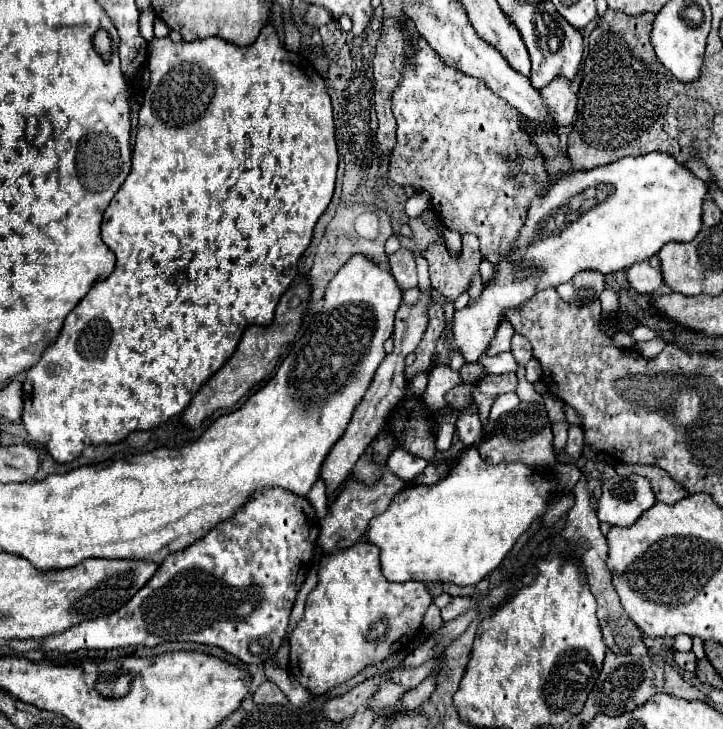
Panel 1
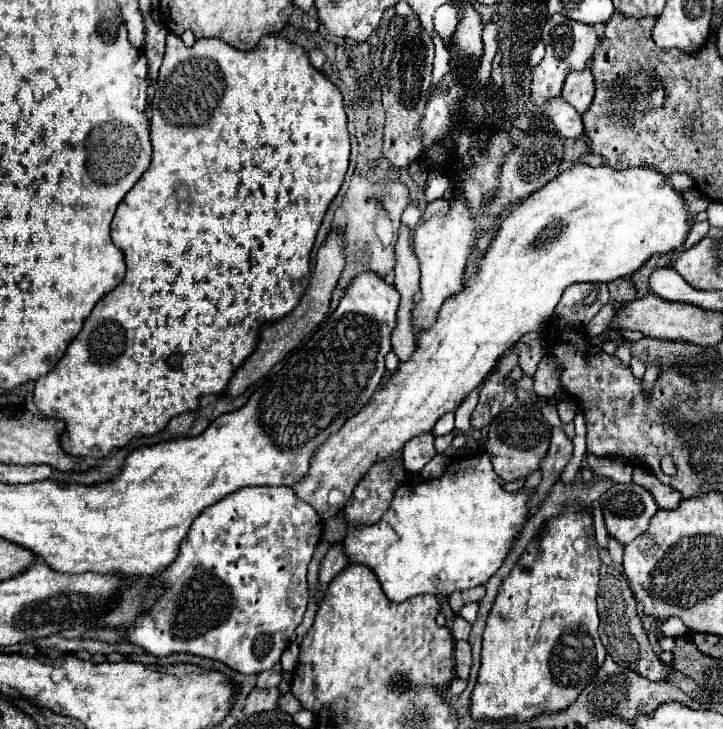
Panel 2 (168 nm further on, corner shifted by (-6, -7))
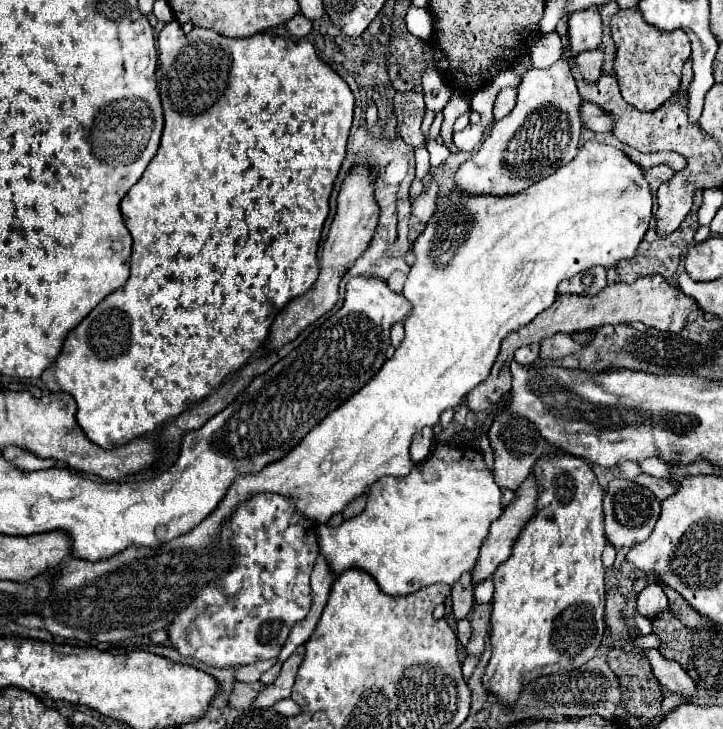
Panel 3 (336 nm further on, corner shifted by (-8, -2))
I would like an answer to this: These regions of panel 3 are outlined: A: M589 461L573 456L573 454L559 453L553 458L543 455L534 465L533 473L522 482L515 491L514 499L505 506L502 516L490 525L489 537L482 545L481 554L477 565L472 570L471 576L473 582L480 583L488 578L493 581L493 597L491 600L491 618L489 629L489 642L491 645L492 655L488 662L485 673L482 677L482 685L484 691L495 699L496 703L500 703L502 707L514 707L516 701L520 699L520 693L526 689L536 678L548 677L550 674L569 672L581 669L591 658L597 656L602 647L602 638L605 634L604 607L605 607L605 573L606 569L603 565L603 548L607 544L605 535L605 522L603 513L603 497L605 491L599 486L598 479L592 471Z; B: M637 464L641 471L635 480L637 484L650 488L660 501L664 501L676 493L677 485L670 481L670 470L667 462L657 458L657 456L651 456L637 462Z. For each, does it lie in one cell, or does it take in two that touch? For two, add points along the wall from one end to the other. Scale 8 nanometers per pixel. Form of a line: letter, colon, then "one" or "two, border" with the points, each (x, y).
A: two, border (534, 472), (539, 492), (535, 512), (517, 536), (510, 555), (491, 577)
B: two, border (641, 473), (649, 473), (669, 481)

